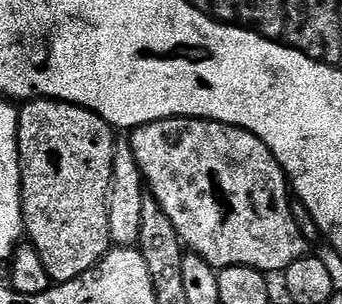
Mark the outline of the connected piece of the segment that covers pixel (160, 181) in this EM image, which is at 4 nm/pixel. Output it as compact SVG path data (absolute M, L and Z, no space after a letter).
M175 118L141 124L129 133L128 143L142 171L149 195L156 198L183 245L219 270L228 266L252 266L267 274L285 273L292 262L307 255L304 234L292 222L288 181L276 158L251 132L201 118Z

